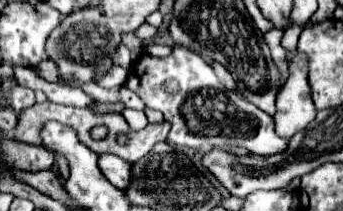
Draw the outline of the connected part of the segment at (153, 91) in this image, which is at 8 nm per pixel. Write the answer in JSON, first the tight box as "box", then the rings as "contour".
{"box":[126,46,288,156],"contour":[[[174,46],[172,54],[166,58],[156,58],[150,54],[144,54],[134,62],[134,68],[130,68],[130,74],[126,78],[126,88],[134,90],[142,102],[148,108],[160,110],[164,114],[164,120],[170,122],[170,132],[166,142],[176,146],[188,146],[194,150],[208,150],[208,148],[222,148],[222,146],[240,146],[256,156],[272,156],[282,150],[286,150],[288,140],[280,138],[274,132],[274,120],[266,112],[258,110],[254,104],[246,102],[246,98],[238,92],[232,92],[220,84],[210,64],[206,64],[196,52],[186,50],[182,46]]]}

